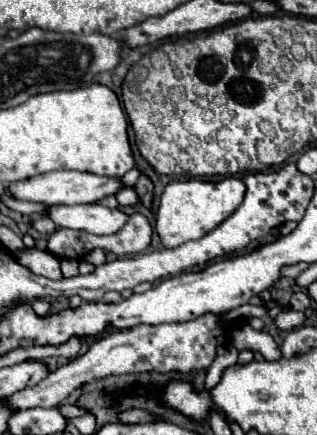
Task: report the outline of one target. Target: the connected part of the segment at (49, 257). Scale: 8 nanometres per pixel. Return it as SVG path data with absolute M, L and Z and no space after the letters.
M31 248L31 250L25 250L25 252L17 252L17 260L23 266L31 268L35 274L41 274L45 278L51 278L51 280L61 280L63 278L61 268L59 268L59 260L53 254Z

